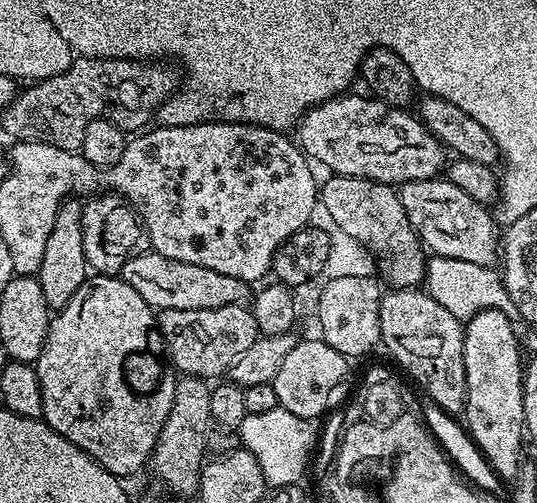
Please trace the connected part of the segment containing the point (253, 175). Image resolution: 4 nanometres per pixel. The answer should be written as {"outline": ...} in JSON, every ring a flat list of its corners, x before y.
{"outline":[[211,121,180,125,179,127,151,126,149,129,135,134,126,144,124,157,120,157,120,161,116,161,116,165,105,168,101,175,102,183,106,186,103,188,107,192,122,196,138,212,138,218,142,220,142,226,146,229,149,246,153,250,175,261,207,266,208,269,214,269,216,273,224,273,229,277,239,278,246,284,254,285,262,274,267,274,271,270,271,263,277,250,313,220,310,218,314,215,314,206,317,208,320,203,320,183,319,180,314,180,313,169,315,170,306,152,289,134,273,131,270,127,258,127,254,123]]}

